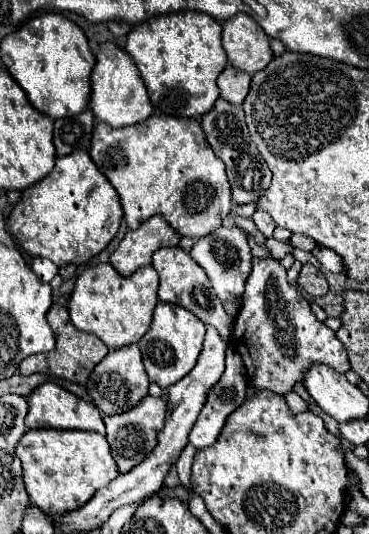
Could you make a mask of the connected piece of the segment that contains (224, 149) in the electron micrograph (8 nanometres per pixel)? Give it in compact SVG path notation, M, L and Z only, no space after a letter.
M219 97L215 101L215 107L201 117L201 125L203 125L205 137L207 137L209 145L213 147L215 155L227 167L233 203L237 203L237 205L257 203L257 199L261 199L261 195L265 195L265 191L271 183L271 171L269 171L267 163L261 159L257 147L251 143L251 137L249 137L249 131L245 125L245 117L243 117L243 107L231 105Z

